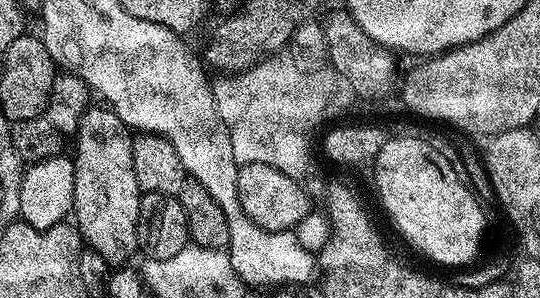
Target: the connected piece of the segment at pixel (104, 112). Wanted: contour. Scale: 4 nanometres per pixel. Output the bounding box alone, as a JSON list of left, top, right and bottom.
[72,106,143,266]

